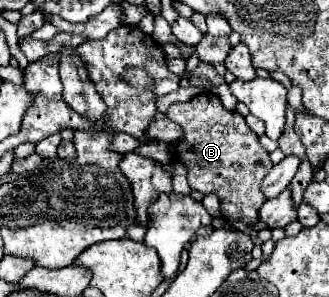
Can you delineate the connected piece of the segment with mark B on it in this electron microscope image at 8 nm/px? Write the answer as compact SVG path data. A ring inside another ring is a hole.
M199 93L187 103L175 103L169 107L167 117L183 127L183 139L175 145L173 159L187 165L191 189L203 195L217 193L223 217L249 225L257 223L259 209L267 201L261 193L261 181L273 163L245 119L237 111L227 111L215 93Z

